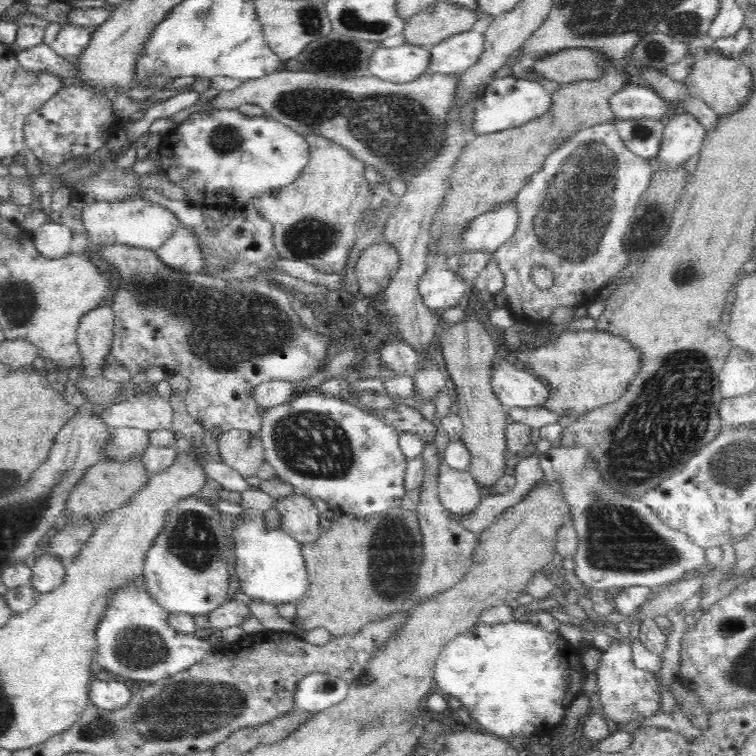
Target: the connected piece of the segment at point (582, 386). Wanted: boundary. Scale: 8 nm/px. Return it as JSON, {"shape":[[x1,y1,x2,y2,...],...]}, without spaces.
{"shape":[[596,328,564,330,547,345,524,353,512,353,512,356,514,358,511,360,516,364,548,381,552,391,542,407,556,411,561,417,582,416,608,402,618,400,642,366,638,347,618,335]]}

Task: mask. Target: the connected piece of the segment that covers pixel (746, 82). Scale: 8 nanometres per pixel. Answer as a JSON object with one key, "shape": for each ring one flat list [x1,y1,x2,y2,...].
{"shape":[[716,50,706,52,705,58,700,58,691,67,691,72,683,83,690,94,700,97,713,108,717,115,732,114,746,104,746,98,754,90,752,72,738,59,728,58]]}

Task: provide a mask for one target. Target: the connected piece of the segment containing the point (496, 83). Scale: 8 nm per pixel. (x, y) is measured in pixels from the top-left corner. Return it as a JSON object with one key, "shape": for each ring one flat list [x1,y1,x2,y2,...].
{"shape":[[512,75,492,80,474,105,476,110,472,114,474,124,471,135,487,135,526,124,533,118,546,114,552,108,552,95,546,92,538,80,520,79]]}

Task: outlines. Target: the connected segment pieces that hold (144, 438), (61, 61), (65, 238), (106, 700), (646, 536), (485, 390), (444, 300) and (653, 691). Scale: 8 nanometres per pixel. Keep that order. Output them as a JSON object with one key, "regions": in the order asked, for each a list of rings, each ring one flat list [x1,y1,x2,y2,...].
{"regions":[[[122,427,112,430,108,445,105,447,106,459,126,462,130,458,144,455,150,446,147,430,133,427]],[[47,44,15,50,18,63,31,72,46,72,59,77,74,78,79,74,77,64,71,64,68,58,58,56,56,51]],[[48,220,32,231,32,241,44,257,58,258,71,252,72,230,55,220]],[[100,674,100,678,91,681,89,702,106,710,114,710,128,704,134,693,120,678,112,679]],[[553,446,544,454,540,453,537,458,546,479,549,482,560,483,563,496,569,504,571,522,580,538,576,554,574,554,573,571,576,578,588,588,587,597,592,600,596,614,602,614,602,601,611,596,614,591,634,586,645,589,652,586,669,586,671,583,704,573,711,567,706,562,705,550,690,540,686,533,666,525,642,498,628,497,628,495,615,492,603,480,596,463,590,461,591,455,588,448]],[[474,308,466,312,462,322,453,327,444,326,444,330,439,332,442,334,439,333,438,342,458,397,458,416,463,421,464,432,461,441,472,457,468,472,483,491,489,491,502,476,505,476,508,458,506,428,510,424,506,408,500,403,490,385,492,370,497,361,494,339,486,331]],[[442,262,429,266,418,283,422,303,436,313,441,309,456,307,466,290,466,279,448,270]],[[616,640,602,651,597,670,598,696,605,718,614,726,620,726,632,720,644,720,648,716,660,713,662,700,660,678,656,679,652,671,636,668,632,664,631,643]]]}

